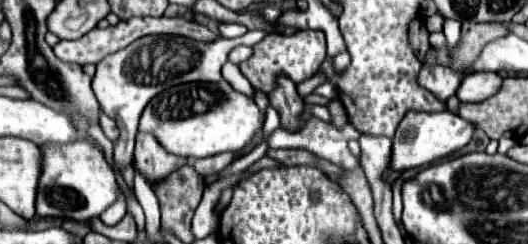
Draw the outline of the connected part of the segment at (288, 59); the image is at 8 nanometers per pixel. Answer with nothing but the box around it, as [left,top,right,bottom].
[240,31,326,95]

